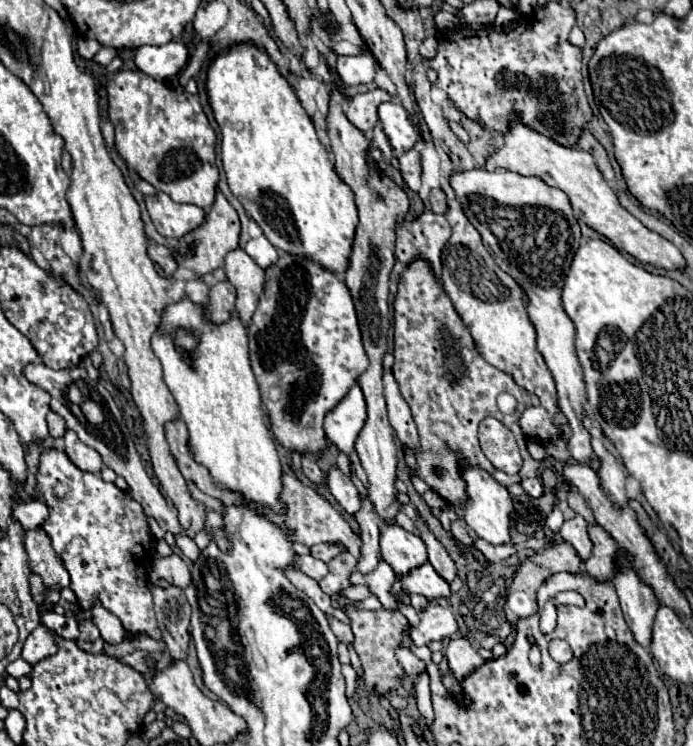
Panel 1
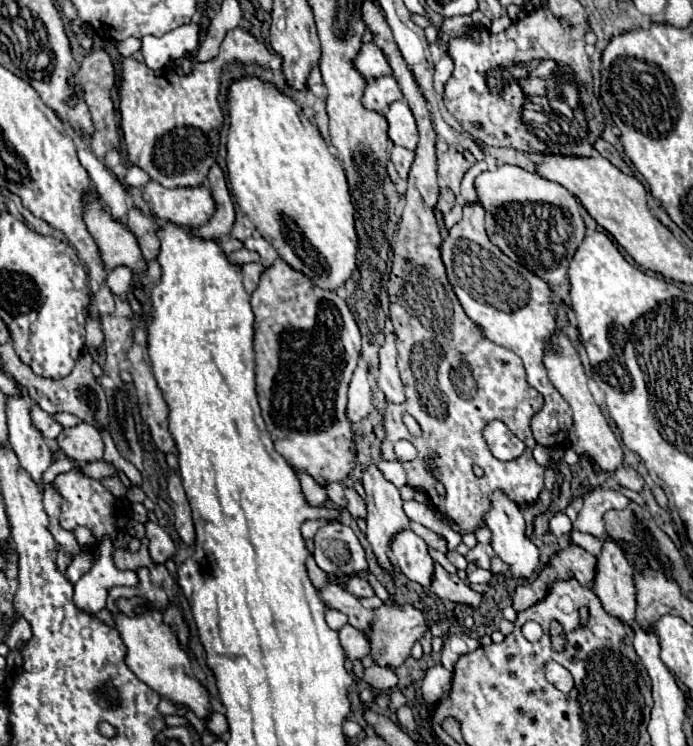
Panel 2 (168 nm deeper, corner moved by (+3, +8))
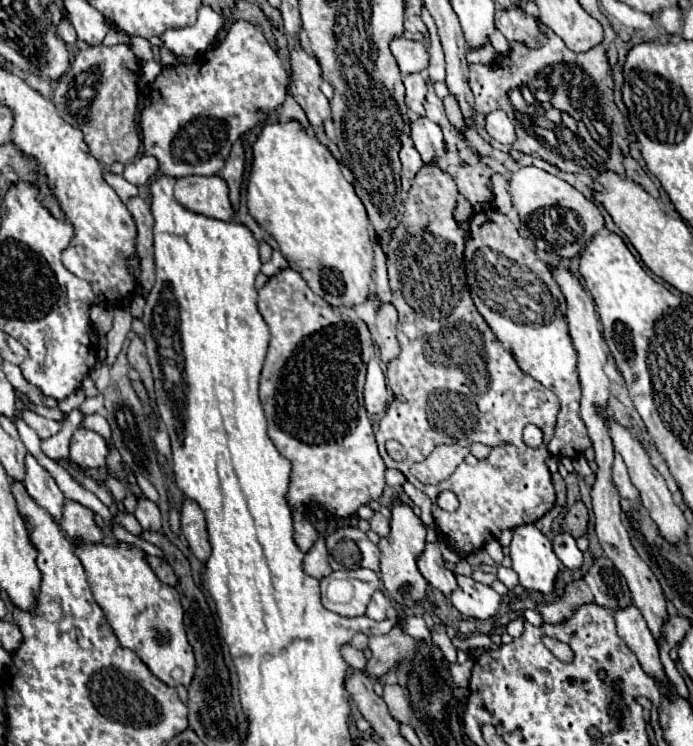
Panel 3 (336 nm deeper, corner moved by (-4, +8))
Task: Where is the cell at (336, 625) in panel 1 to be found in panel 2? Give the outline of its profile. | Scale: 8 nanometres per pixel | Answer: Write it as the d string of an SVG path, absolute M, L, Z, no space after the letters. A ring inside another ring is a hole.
M344 625L340 631L340 643L342 643L342 649L346 653L346 667L350 669L352 661L354 659L362 659L370 653L370 643L368 639L356 631L352 625Z

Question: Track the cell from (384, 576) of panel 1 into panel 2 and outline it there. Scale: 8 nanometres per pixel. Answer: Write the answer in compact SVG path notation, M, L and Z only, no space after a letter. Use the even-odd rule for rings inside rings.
M370 665L364 669L364 681L370 683L378 691L390 691L396 687L398 677L390 667L380 667L380 665Z

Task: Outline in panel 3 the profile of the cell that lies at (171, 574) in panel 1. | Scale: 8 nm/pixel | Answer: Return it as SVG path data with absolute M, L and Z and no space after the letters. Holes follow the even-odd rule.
M137 499L137 509L135 509L135 519L145 531L161 531L161 511L159 507L149 501L149 499Z

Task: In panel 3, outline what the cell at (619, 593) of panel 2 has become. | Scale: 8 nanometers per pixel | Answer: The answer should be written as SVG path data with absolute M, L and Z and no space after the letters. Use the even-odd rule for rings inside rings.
M635 603L627 605L625 609L613 611L613 617L617 621L619 637L631 647L631 651L637 655L643 669L655 679L659 679L659 675L665 675L663 665L659 663L659 651L655 647L655 637L651 635L647 621L643 619Z

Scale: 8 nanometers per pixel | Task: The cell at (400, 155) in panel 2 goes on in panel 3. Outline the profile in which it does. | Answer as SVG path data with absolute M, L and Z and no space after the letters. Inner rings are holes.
M401 132L399 135L399 140L401 141L401 151L399 151L399 157L401 157L401 163L403 163L403 175L407 179L413 179L415 173L423 167L423 161L415 149L411 137Z

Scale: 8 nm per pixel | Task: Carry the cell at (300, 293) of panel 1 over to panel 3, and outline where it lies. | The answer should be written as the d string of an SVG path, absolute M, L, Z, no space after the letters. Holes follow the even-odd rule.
M283 269L279 271L277 275L273 275L267 285L259 291L259 311L263 315L263 319L267 321L269 329L271 329L271 341L269 341L269 349L267 349L267 357L265 357L265 365L263 365L263 371L261 371L261 381L259 381L259 397L261 397L261 405L265 409L265 417L267 417L267 433L273 441L273 445L277 447L277 451L287 457L293 465L293 471L291 471L291 485L289 485L289 493L287 493L287 499L289 499L289 505L291 507L297 507L297 505L307 505L307 507L313 507L313 505L321 505L329 515L335 515L335 517L351 517L355 515L355 511L365 505L367 501L375 501L381 497L383 493L383 487L385 487L385 465L383 465L383 459L377 451L377 443L375 443L375 435L373 435L373 429L371 429L371 421L367 417L367 411L365 411L365 405L363 405L363 383L365 383L365 367L371 359L371 355L375 353L373 349L373 341L369 337L369 329L367 325L357 317L355 309L353 307L345 307L345 305L339 305L339 307L333 307L329 305L325 299L321 299L319 295L315 295L305 279L295 271L295 269Z

